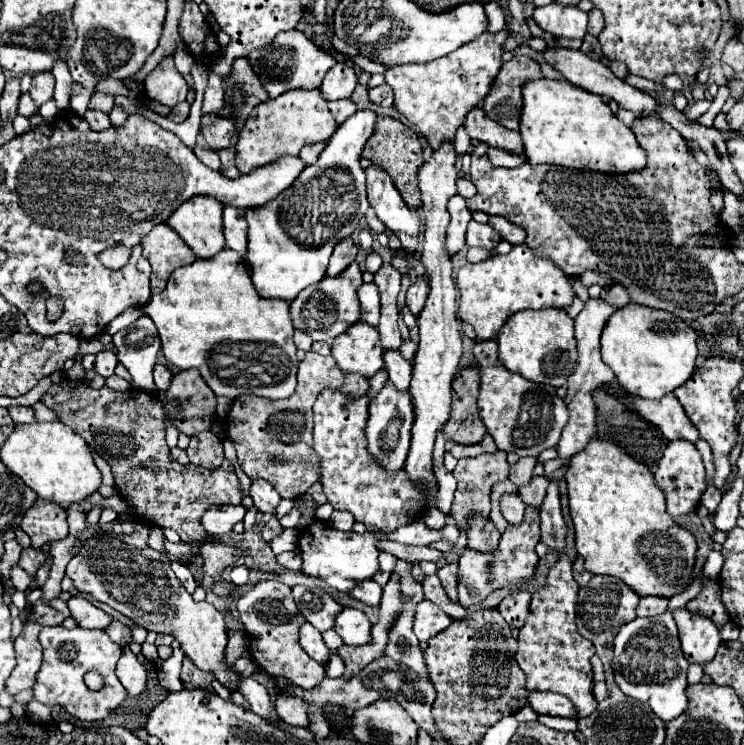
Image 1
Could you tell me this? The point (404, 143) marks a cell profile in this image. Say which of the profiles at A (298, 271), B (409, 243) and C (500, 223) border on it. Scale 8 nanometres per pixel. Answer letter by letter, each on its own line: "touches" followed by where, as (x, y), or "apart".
A: touches (370, 136)
B: touches (395, 186)
C: apart

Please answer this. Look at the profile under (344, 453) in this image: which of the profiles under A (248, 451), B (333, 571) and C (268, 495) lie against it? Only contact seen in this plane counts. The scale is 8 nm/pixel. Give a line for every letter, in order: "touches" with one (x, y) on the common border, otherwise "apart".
A: touches (312, 421)
B: touches (376, 531)
C: apart

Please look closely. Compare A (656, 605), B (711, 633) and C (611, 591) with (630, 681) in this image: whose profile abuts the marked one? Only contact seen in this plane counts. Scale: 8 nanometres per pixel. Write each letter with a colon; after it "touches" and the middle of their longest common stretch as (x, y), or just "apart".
A: touches (656, 614)
B: touches (678, 634)
C: touches (616, 634)

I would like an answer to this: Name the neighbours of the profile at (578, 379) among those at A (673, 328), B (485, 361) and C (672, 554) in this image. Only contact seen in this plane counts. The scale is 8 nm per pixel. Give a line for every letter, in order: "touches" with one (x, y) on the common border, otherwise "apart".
A: touches (600, 347)
B: touches (565, 423)
C: touches (583, 447)

